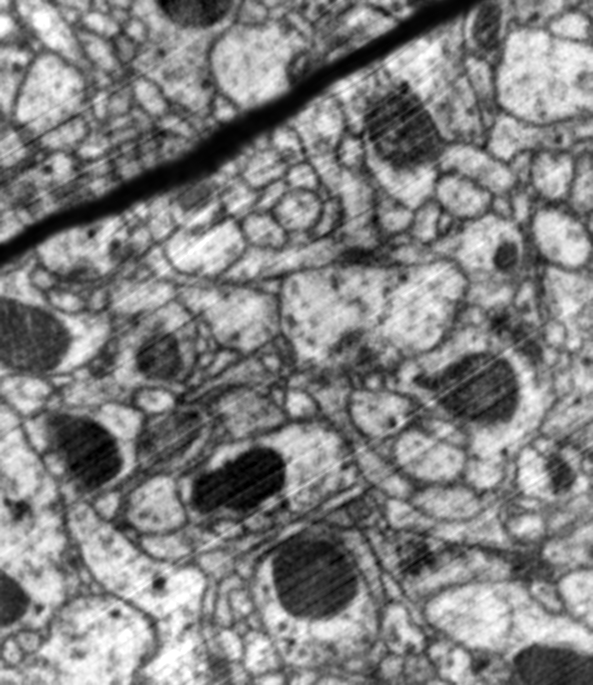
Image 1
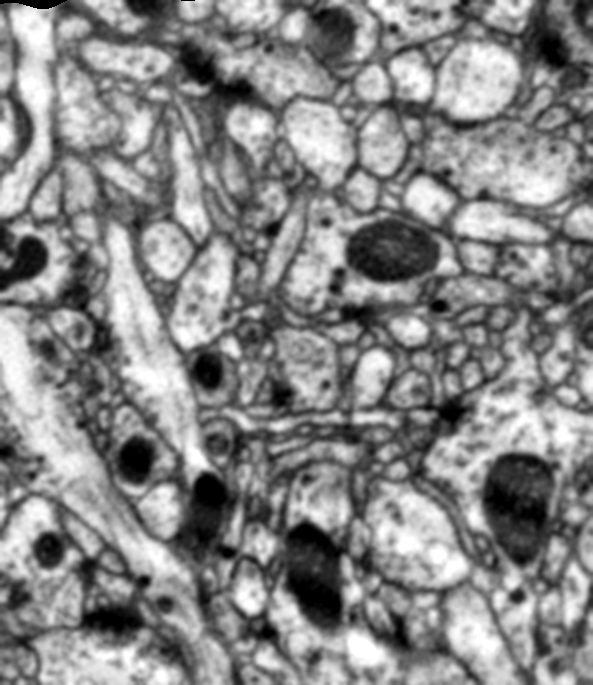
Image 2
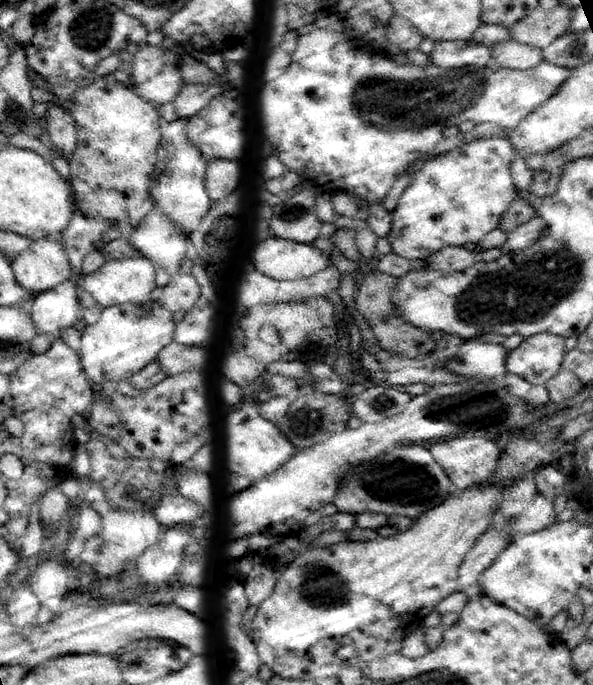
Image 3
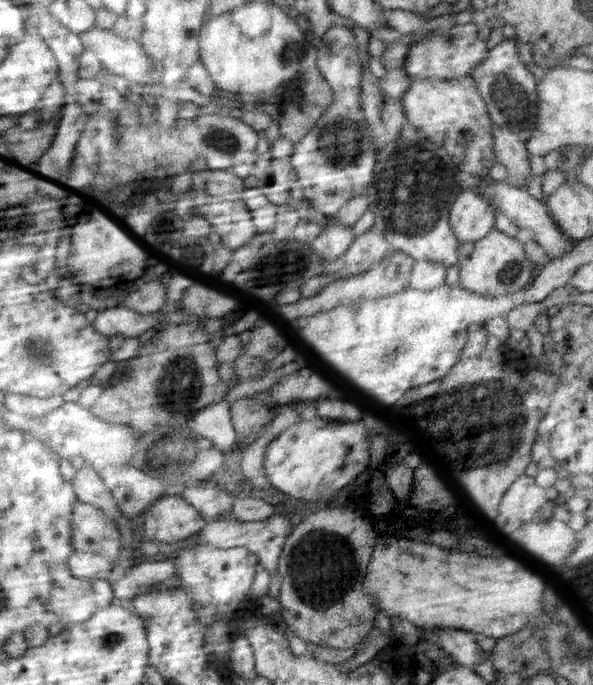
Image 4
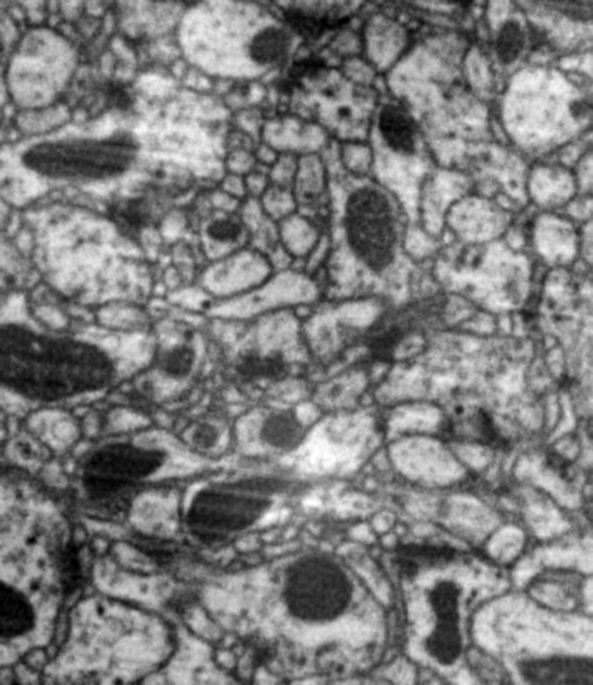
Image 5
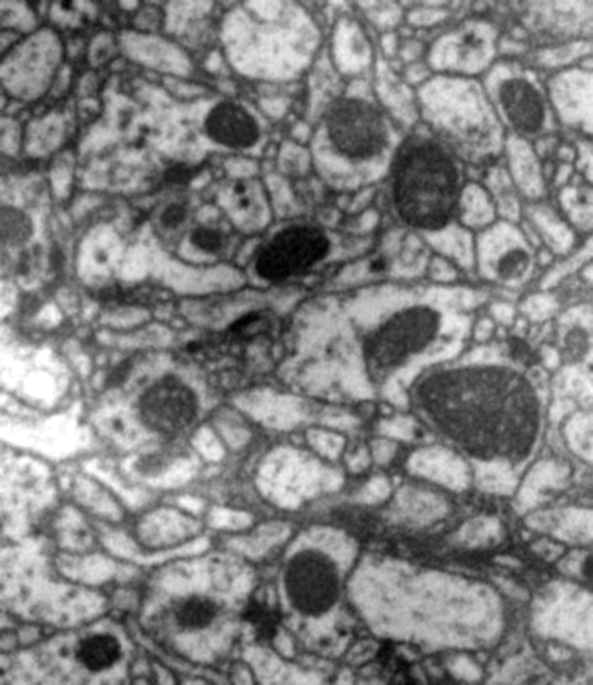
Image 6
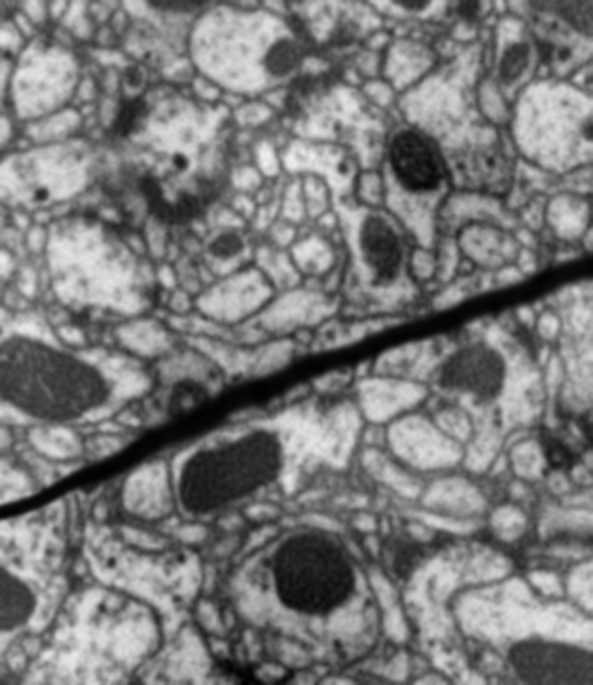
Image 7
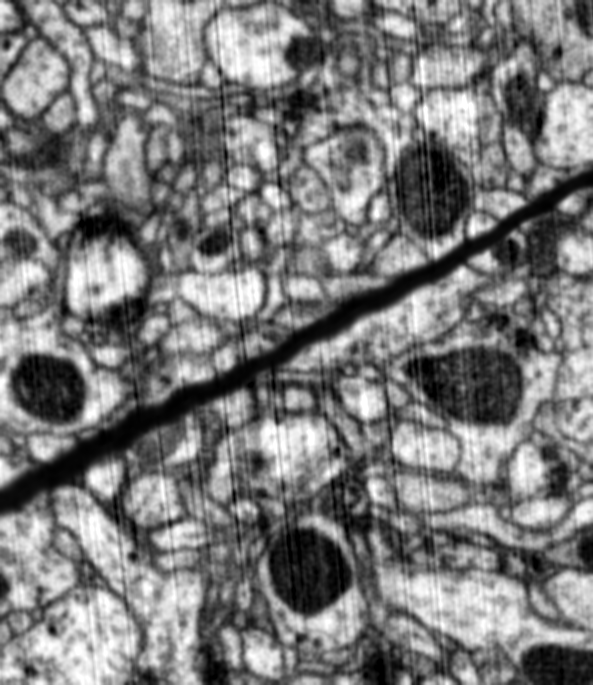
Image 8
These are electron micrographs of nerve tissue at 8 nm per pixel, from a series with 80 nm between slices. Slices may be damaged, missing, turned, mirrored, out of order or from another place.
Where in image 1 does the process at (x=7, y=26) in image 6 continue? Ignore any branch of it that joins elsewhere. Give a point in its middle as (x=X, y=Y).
(x=0, y=29)

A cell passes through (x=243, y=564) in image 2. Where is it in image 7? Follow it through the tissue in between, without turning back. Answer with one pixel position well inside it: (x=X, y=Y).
(x=59, y=443)

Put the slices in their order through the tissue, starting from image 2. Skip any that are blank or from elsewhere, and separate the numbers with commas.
2, 3, 5, 7, 1, 8, 4, 6

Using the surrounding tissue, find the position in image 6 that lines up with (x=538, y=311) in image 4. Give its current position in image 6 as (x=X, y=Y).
(x=543, y=304)

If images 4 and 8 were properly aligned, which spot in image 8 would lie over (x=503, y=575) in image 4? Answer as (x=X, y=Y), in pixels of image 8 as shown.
(x=480, y=586)

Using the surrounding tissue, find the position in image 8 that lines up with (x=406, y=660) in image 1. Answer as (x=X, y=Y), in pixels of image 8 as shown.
(x=403, y=654)

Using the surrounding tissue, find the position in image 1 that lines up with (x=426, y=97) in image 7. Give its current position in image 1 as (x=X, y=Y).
(x=404, y=52)

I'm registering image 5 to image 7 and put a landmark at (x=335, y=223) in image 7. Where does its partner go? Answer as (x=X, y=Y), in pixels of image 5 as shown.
(x=327, y=203)

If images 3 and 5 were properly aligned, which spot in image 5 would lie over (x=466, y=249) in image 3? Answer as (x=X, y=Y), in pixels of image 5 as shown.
(x=89, y=311)

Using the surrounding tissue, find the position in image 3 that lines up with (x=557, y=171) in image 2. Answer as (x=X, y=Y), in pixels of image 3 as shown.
(x=115, y=105)

